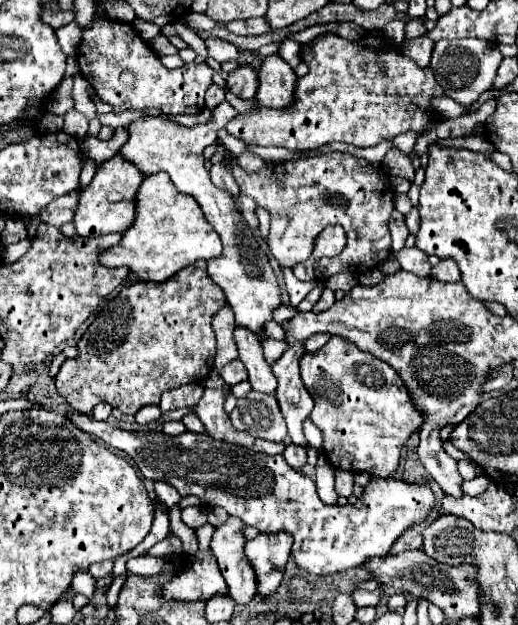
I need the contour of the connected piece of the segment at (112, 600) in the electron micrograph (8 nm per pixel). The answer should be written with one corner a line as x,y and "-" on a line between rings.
126,571
125,573
121,574
120,576
116,577
113,580
110,588
108,589
107,597
106,597
107,606
109,608
114,608
115,605
117,604
118,595
120,593
120,590
122,586
124,585
126,578
130,574
131,574
130,572

